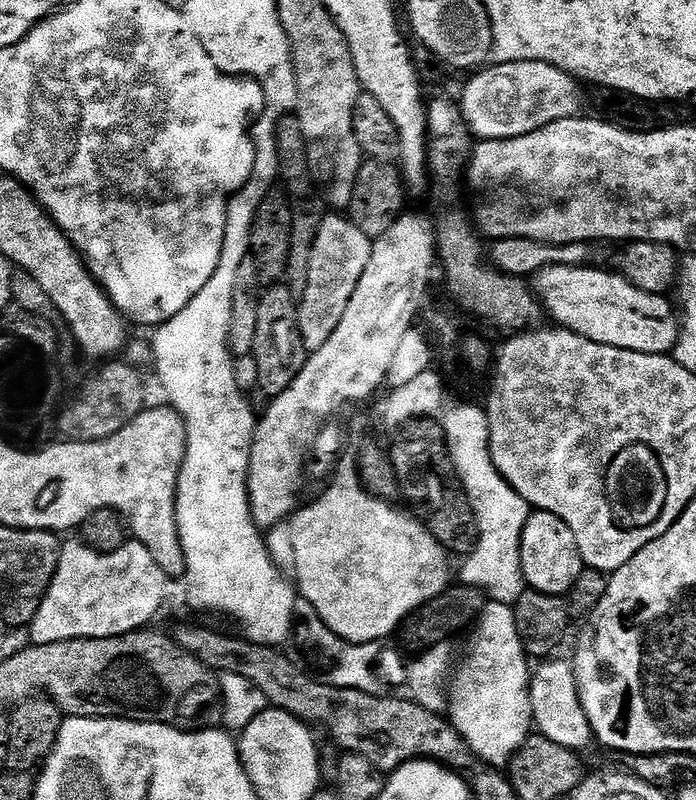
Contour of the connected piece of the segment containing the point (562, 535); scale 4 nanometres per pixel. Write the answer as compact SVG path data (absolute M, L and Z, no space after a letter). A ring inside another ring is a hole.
M533 511L522 530L520 543L520 569L524 572L525 585L531 591L545 592L551 596L564 596L574 586L578 574L584 571L584 560L570 534L570 526L549 512Z

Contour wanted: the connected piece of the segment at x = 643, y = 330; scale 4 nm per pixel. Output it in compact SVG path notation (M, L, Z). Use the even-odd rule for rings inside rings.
M558 266L544 268L534 277L534 291L540 298L544 311L553 316L559 327L578 334L590 342L598 342L602 346L614 346L618 350L634 350L638 354L658 354L663 356L671 353L680 337L680 317L677 309L668 301L667 295L650 294L646 290L638 290L615 271L603 272L597 266Z

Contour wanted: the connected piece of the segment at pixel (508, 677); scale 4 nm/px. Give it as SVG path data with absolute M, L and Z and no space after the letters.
M488 600L471 632L468 653L462 656L450 681L446 712L472 753L500 770L534 732L530 657L522 646L516 610L511 604Z

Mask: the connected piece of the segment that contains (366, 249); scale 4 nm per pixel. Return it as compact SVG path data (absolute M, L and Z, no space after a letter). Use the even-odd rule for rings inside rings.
M328 214L324 217L310 258L306 298L298 301L300 333L304 351L308 354L322 350L322 346L330 342L330 336L338 330L338 322L342 322L342 314L346 314L346 306L350 306L350 298L354 298L354 290L358 290L358 278L362 278L366 265L370 263L373 241L362 234L351 219L344 217L343 220L340 216L343 215Z

